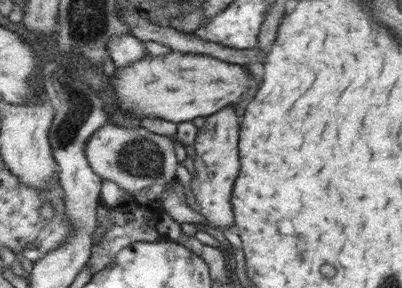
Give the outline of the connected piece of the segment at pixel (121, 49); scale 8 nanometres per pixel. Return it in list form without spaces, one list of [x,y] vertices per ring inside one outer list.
[[[115,32],[115,35],[107,40],[106,49],[117,68],[152,56],[145,51],[143,41],[133,35],[119,34],[119,32]]]

